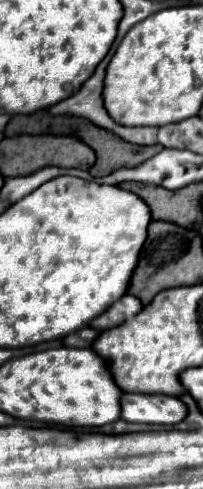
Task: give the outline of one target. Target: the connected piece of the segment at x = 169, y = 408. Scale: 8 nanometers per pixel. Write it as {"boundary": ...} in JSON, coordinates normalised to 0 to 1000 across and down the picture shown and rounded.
{"boundary":[[[606,804],[596,812],[596,857],[635,861],[635,865],[783,865],[783,869],[862,869],[892,865],[921,849],[921,828],[882,816],[852,812],[833,816],[833,808],[695,808],[695,804]]]}

